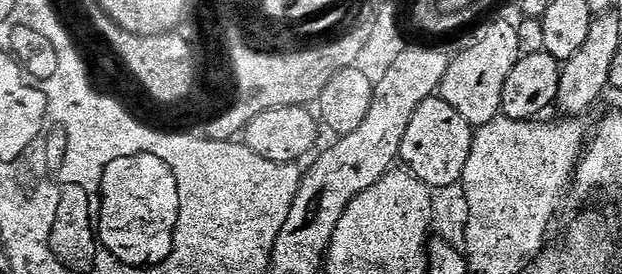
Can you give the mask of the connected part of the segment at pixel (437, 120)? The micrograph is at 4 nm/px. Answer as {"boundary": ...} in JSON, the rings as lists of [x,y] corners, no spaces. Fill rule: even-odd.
{"boundary":[[[432,96],[426,98],[413,112],[409,128],[405,128],[405,140],[401,140],[399,156],[402,165],[417,175],[429,187],[453,185],[460,181],[469,158],[472,126],[467,123],[444,98]]]}

